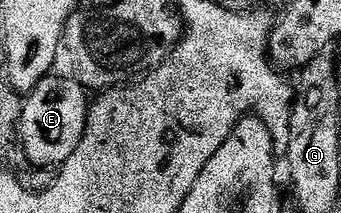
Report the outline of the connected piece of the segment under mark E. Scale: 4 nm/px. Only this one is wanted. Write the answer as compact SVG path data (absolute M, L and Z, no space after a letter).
M53 73L38 84L23 100L24 111L18 128L19 146L24 146L24 155L33 163L33 168L59 168L78 149L88 124L90 95L75 78L63 79Z

